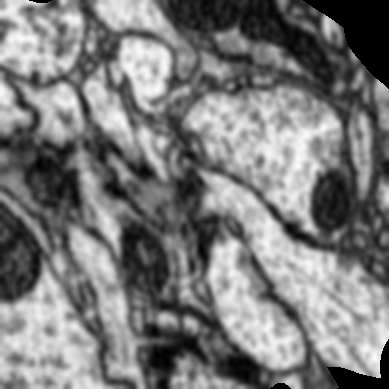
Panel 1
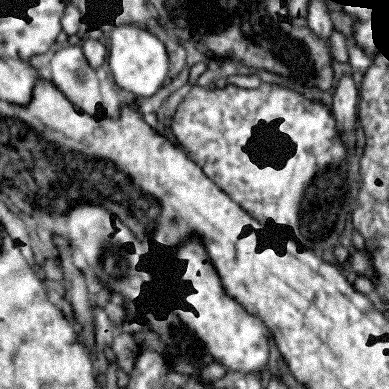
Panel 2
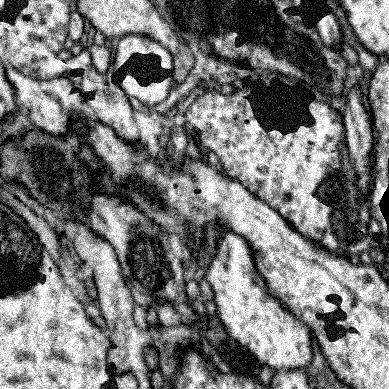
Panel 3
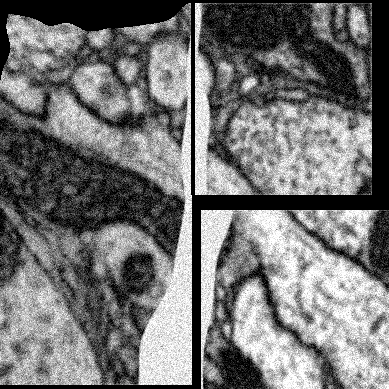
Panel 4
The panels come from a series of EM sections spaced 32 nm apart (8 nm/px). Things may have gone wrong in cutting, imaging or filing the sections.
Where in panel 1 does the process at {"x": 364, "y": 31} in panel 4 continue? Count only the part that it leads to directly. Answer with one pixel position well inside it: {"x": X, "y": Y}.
{"x": 333, "y": 32}

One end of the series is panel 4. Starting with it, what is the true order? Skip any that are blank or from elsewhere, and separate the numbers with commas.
4, 2, 3, 1

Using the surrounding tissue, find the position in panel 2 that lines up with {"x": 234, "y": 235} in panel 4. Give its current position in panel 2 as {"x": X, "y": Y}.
{"x": 164, "y": 207}

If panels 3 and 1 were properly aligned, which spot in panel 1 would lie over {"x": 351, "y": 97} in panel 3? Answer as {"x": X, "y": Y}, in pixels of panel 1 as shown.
{"x": 354, "y": 92}

